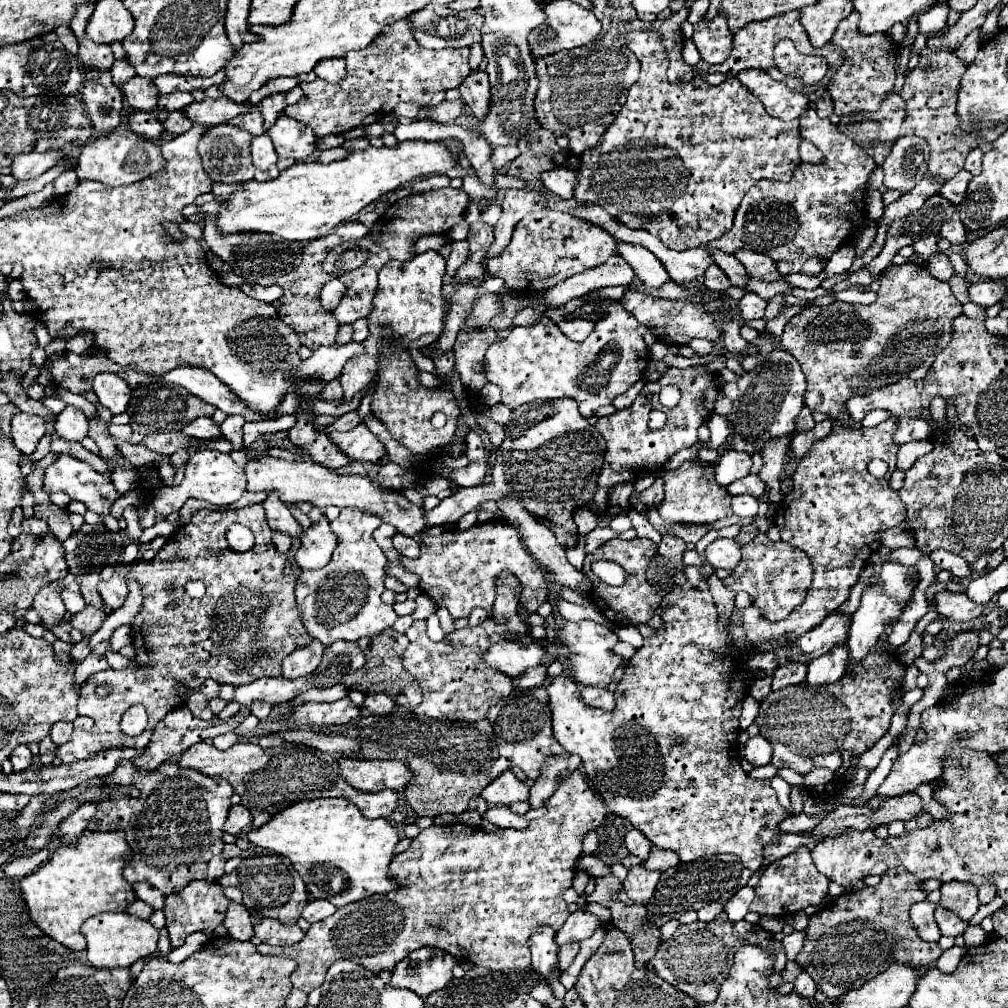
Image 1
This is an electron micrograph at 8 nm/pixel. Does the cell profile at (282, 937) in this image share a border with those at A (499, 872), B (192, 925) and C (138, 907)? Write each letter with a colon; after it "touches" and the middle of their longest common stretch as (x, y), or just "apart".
A: touches (293, 943)
B: apart
C: apart

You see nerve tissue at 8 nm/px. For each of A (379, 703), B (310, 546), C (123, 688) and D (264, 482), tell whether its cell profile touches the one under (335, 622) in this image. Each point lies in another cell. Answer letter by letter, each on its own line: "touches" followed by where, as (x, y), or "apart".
A: apart
B: touches (332, 552)
C: touches (298, 608)
D: touches (363, 512)

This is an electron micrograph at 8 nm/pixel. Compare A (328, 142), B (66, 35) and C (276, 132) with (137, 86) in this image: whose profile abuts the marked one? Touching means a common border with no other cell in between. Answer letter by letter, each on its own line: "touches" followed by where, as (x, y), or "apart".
A: apart
B: apart
C: apart

